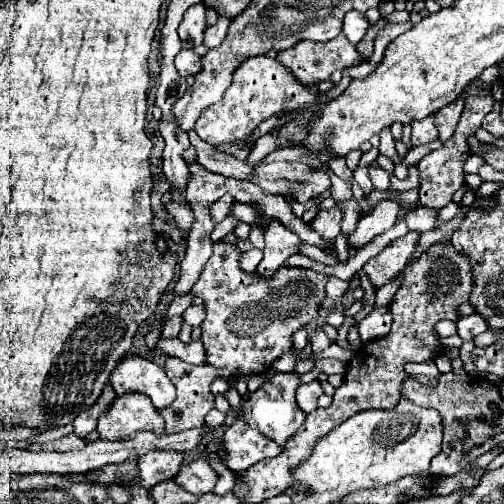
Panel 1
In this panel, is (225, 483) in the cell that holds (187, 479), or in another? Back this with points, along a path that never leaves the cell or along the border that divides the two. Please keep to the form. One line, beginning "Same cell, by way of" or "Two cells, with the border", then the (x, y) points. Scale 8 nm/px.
Two cells, with the border (207, 460), (214, 467), (214, 470), (217, 470), (217, 473), (219, 474), (218, 481), (216, 482), (216, 485), (214, 486), (212, 492)

